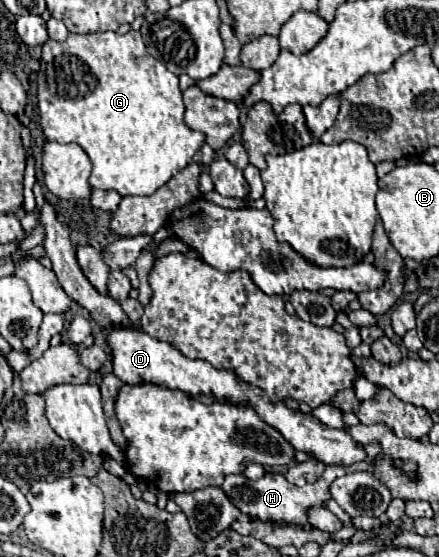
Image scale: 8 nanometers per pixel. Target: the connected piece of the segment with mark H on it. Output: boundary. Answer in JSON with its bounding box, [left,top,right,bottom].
[220,442,380,525]

